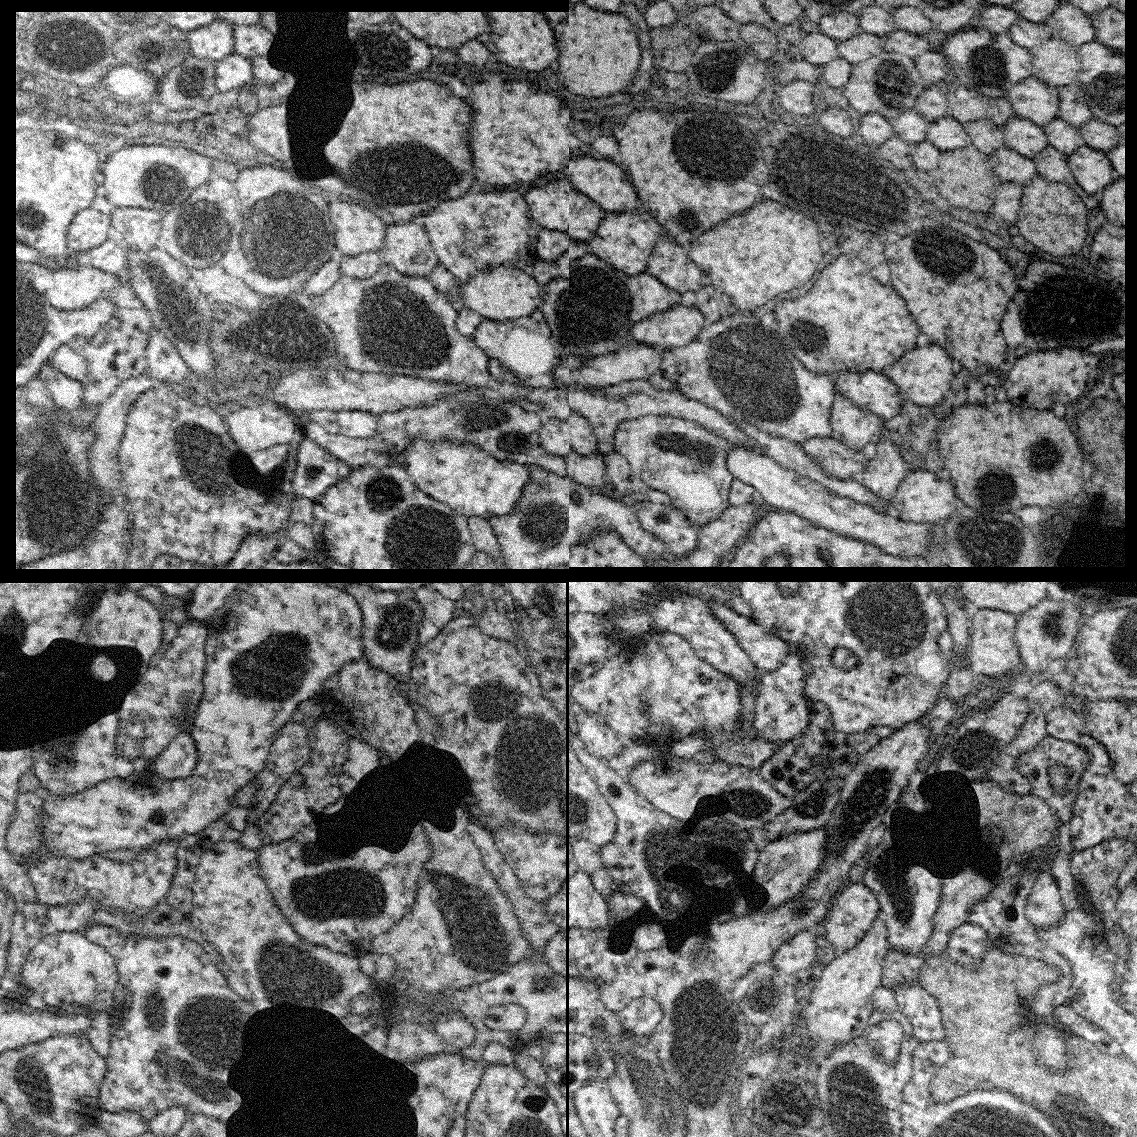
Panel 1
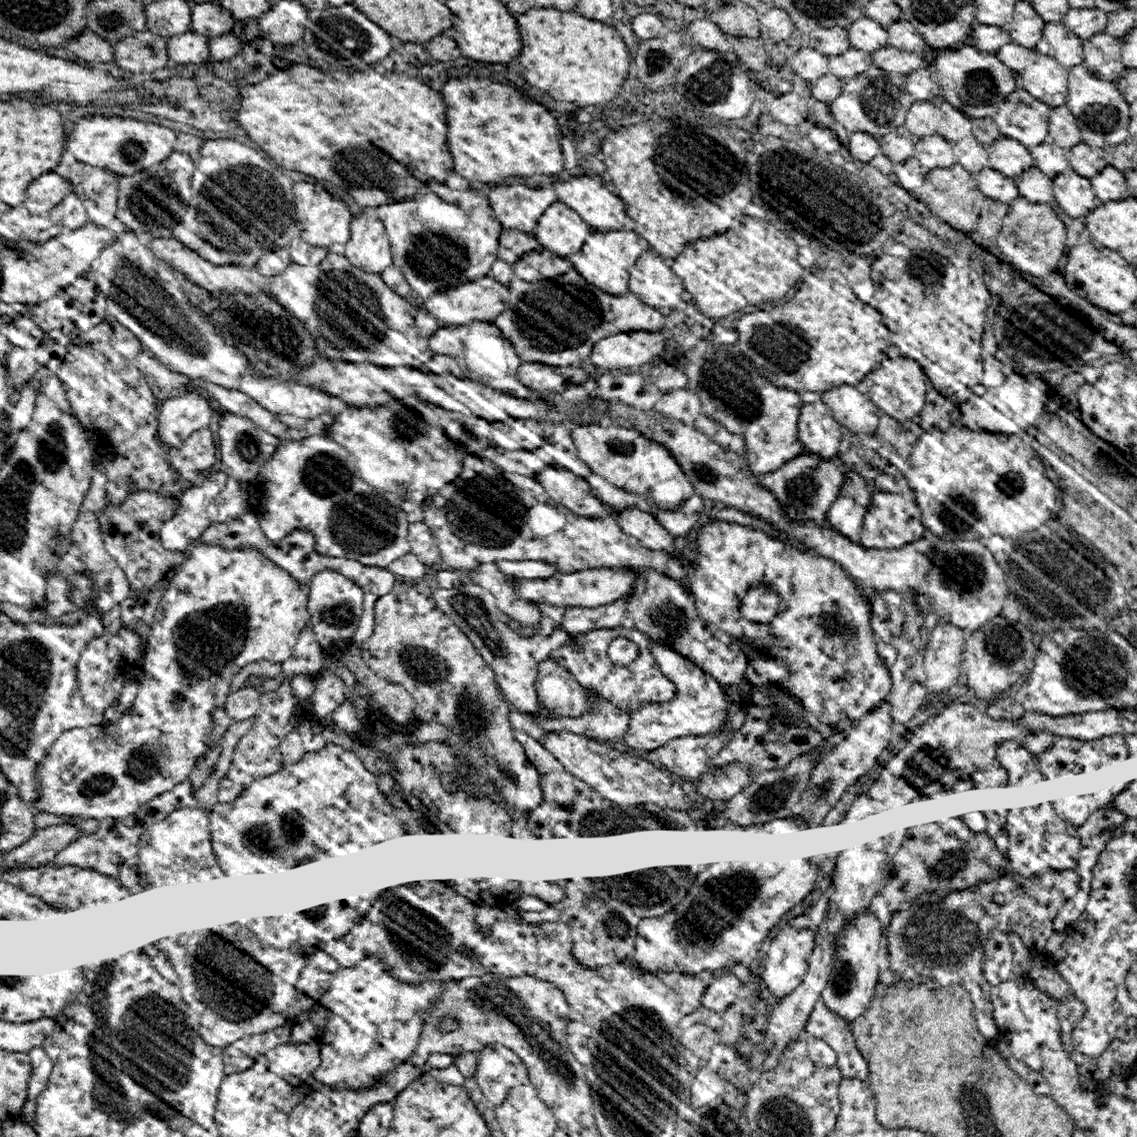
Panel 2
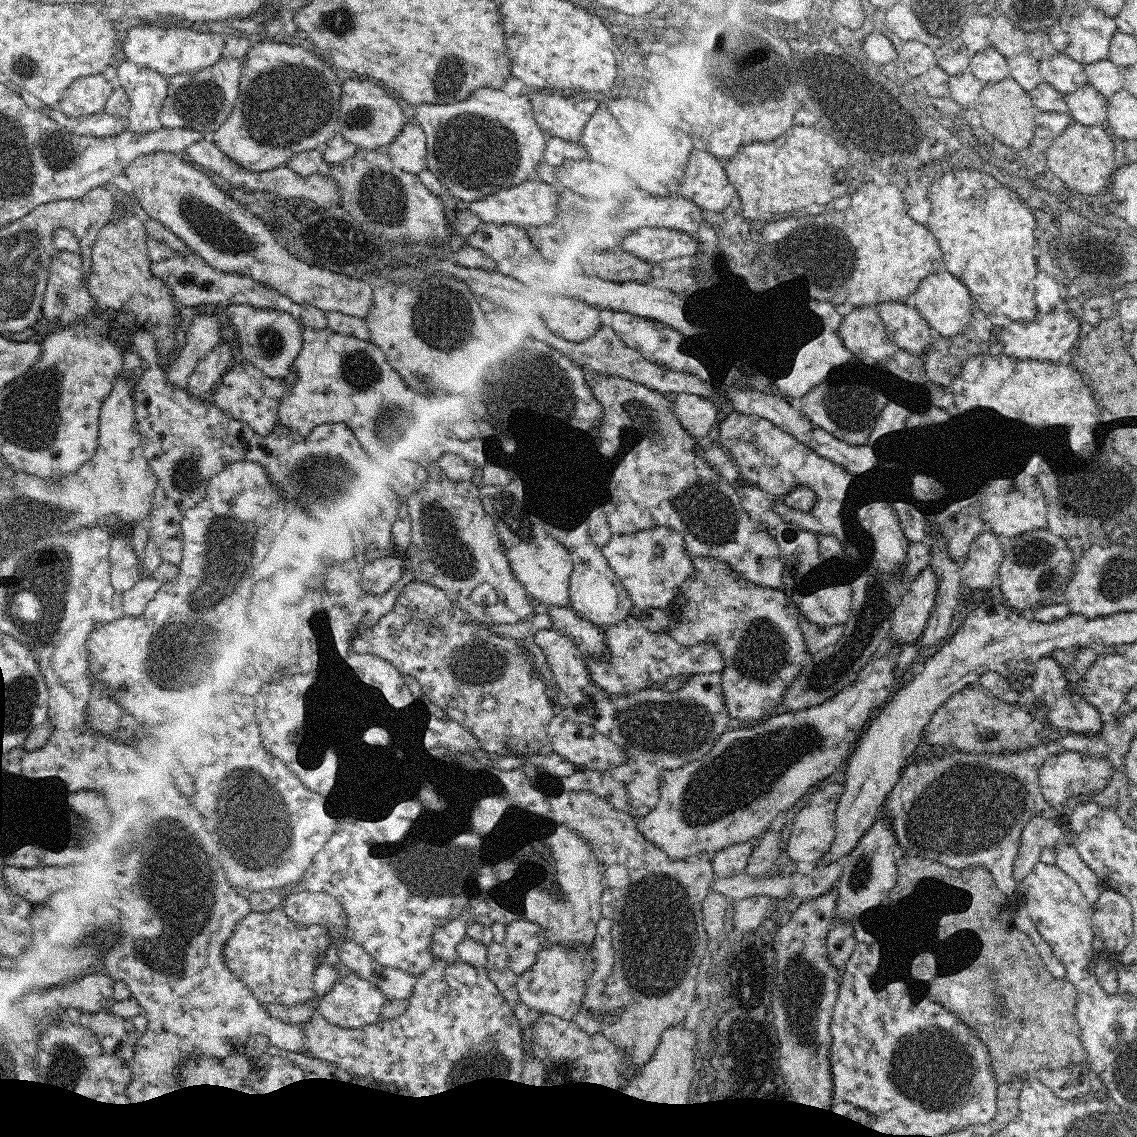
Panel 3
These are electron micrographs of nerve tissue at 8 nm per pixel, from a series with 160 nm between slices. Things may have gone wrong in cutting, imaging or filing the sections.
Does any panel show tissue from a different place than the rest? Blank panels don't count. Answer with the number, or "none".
none

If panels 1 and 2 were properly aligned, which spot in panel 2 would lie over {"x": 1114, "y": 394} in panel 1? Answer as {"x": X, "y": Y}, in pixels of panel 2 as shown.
{"x": 1087, "y": 412}

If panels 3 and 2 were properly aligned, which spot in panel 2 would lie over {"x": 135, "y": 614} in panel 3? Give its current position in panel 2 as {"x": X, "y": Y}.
{"x": 109, "y": 719}

